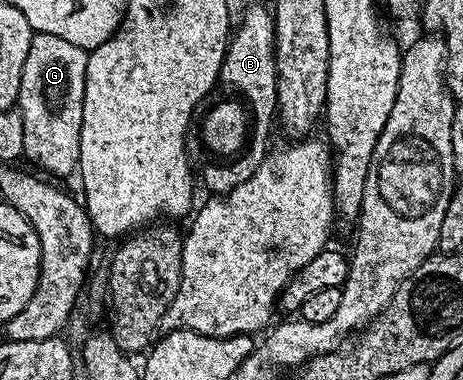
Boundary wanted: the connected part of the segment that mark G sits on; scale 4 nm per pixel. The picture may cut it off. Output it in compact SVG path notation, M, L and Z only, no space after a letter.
M32 33L29 56L25 56L25 72L21 72L21 92L17 103L17 109L24 119L26 128L23 158L36 162L41 169L48 170L51 174L74 175L79 165L79 137L83 123L87 56L88 51L77 48L77 44L69 44L69 40L61 40L61 36Z

